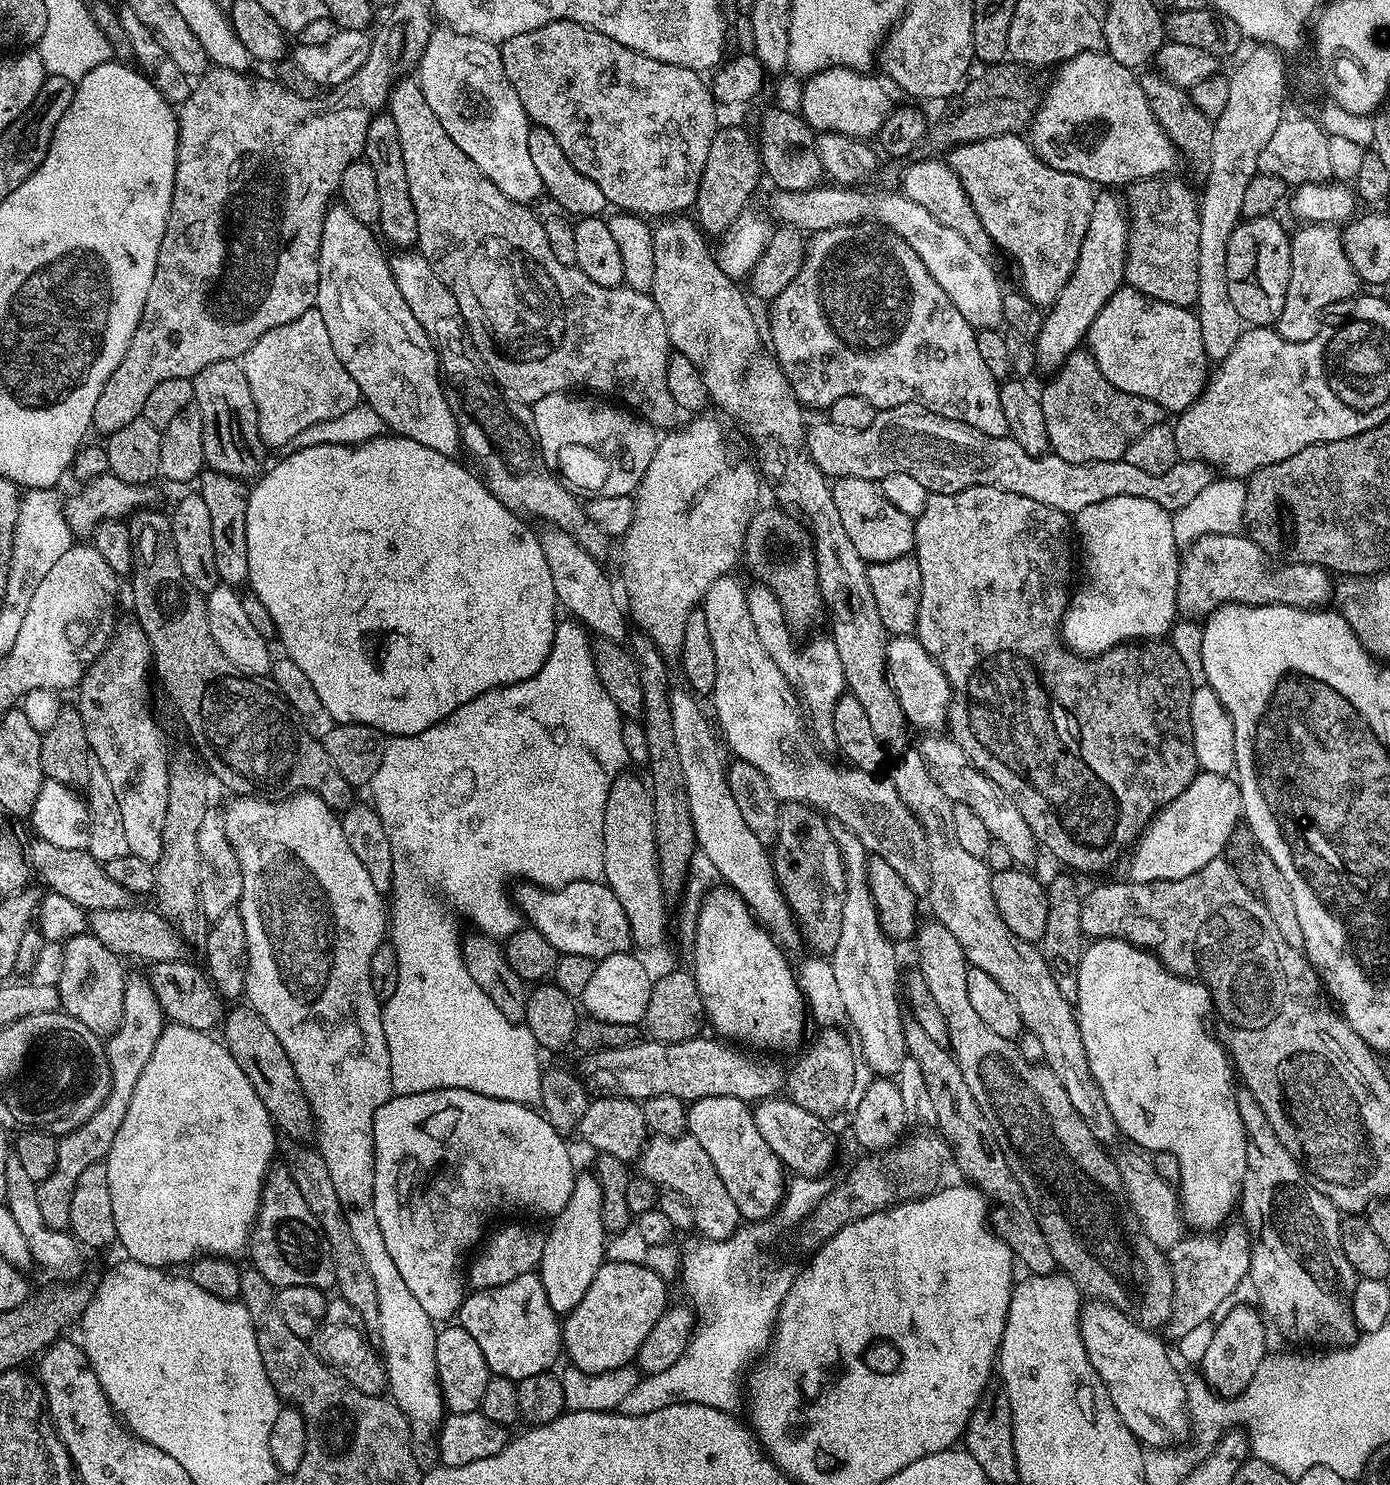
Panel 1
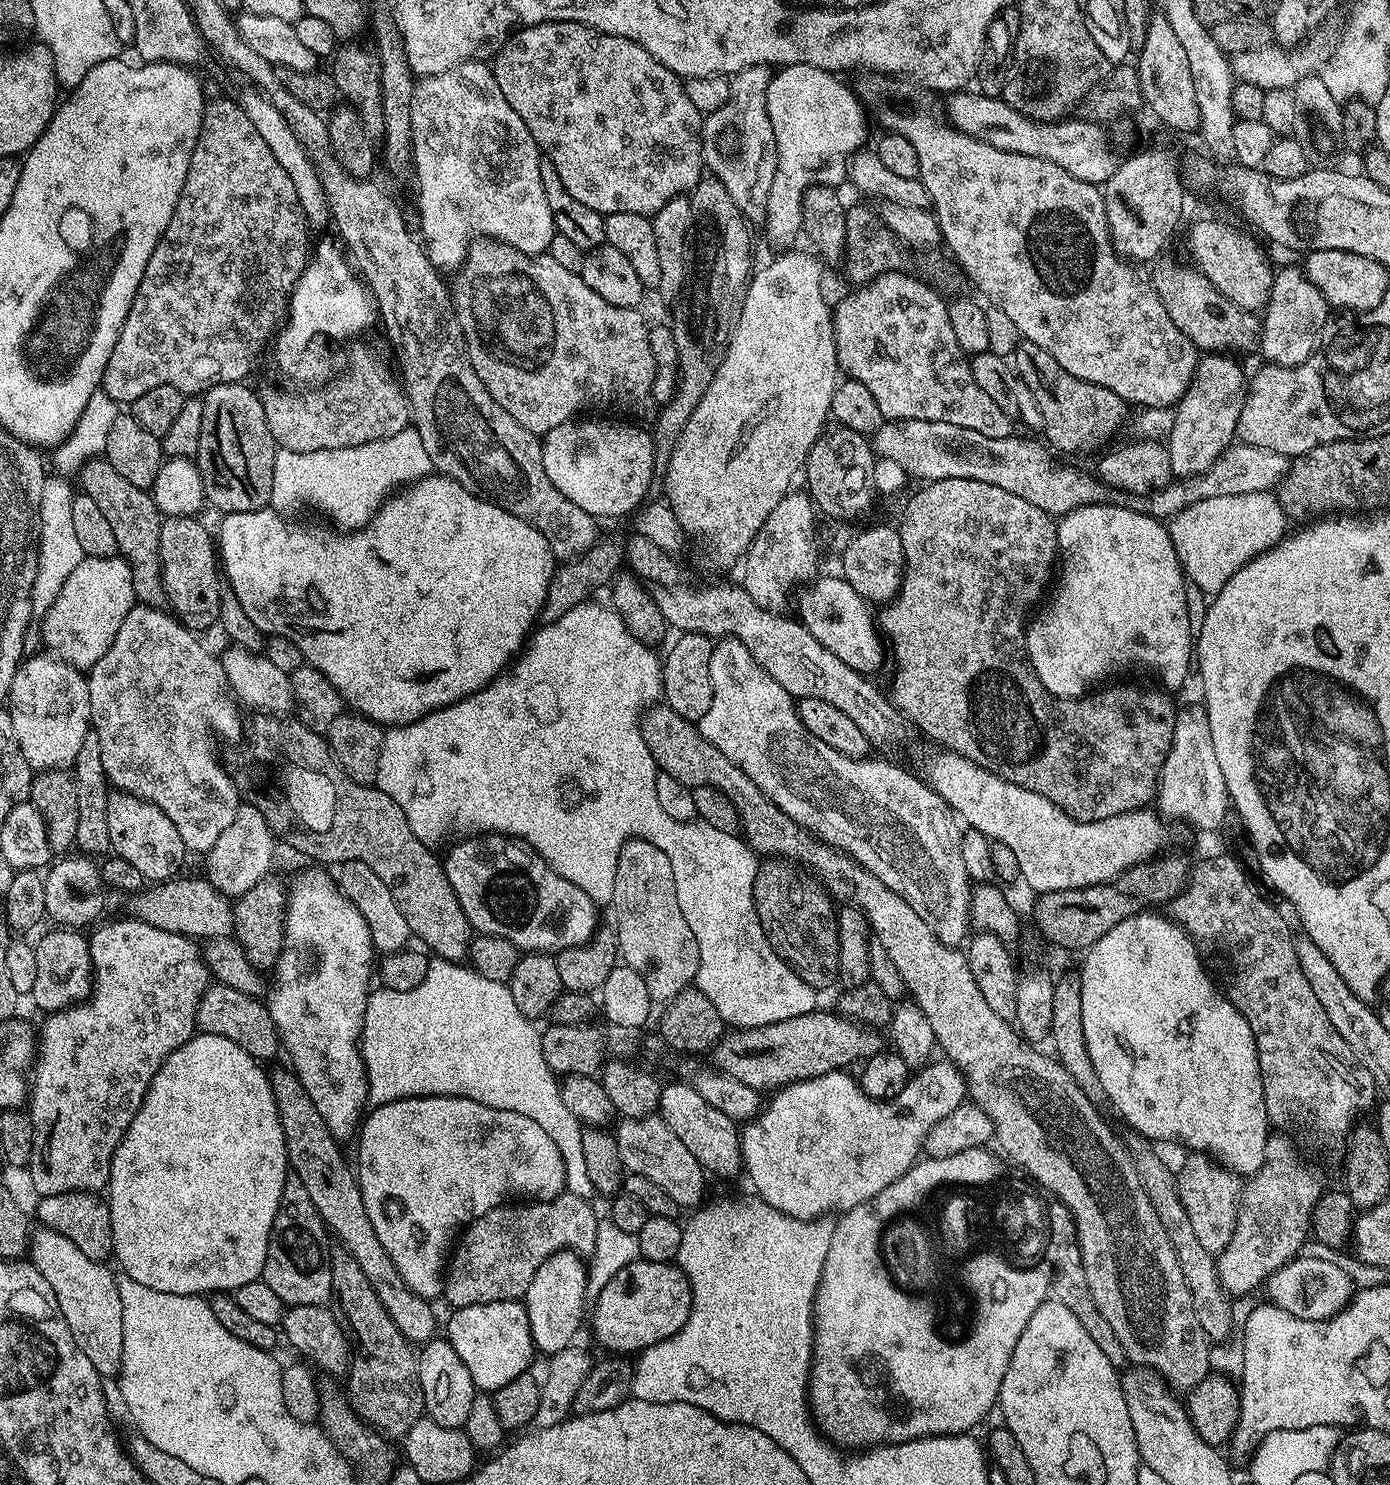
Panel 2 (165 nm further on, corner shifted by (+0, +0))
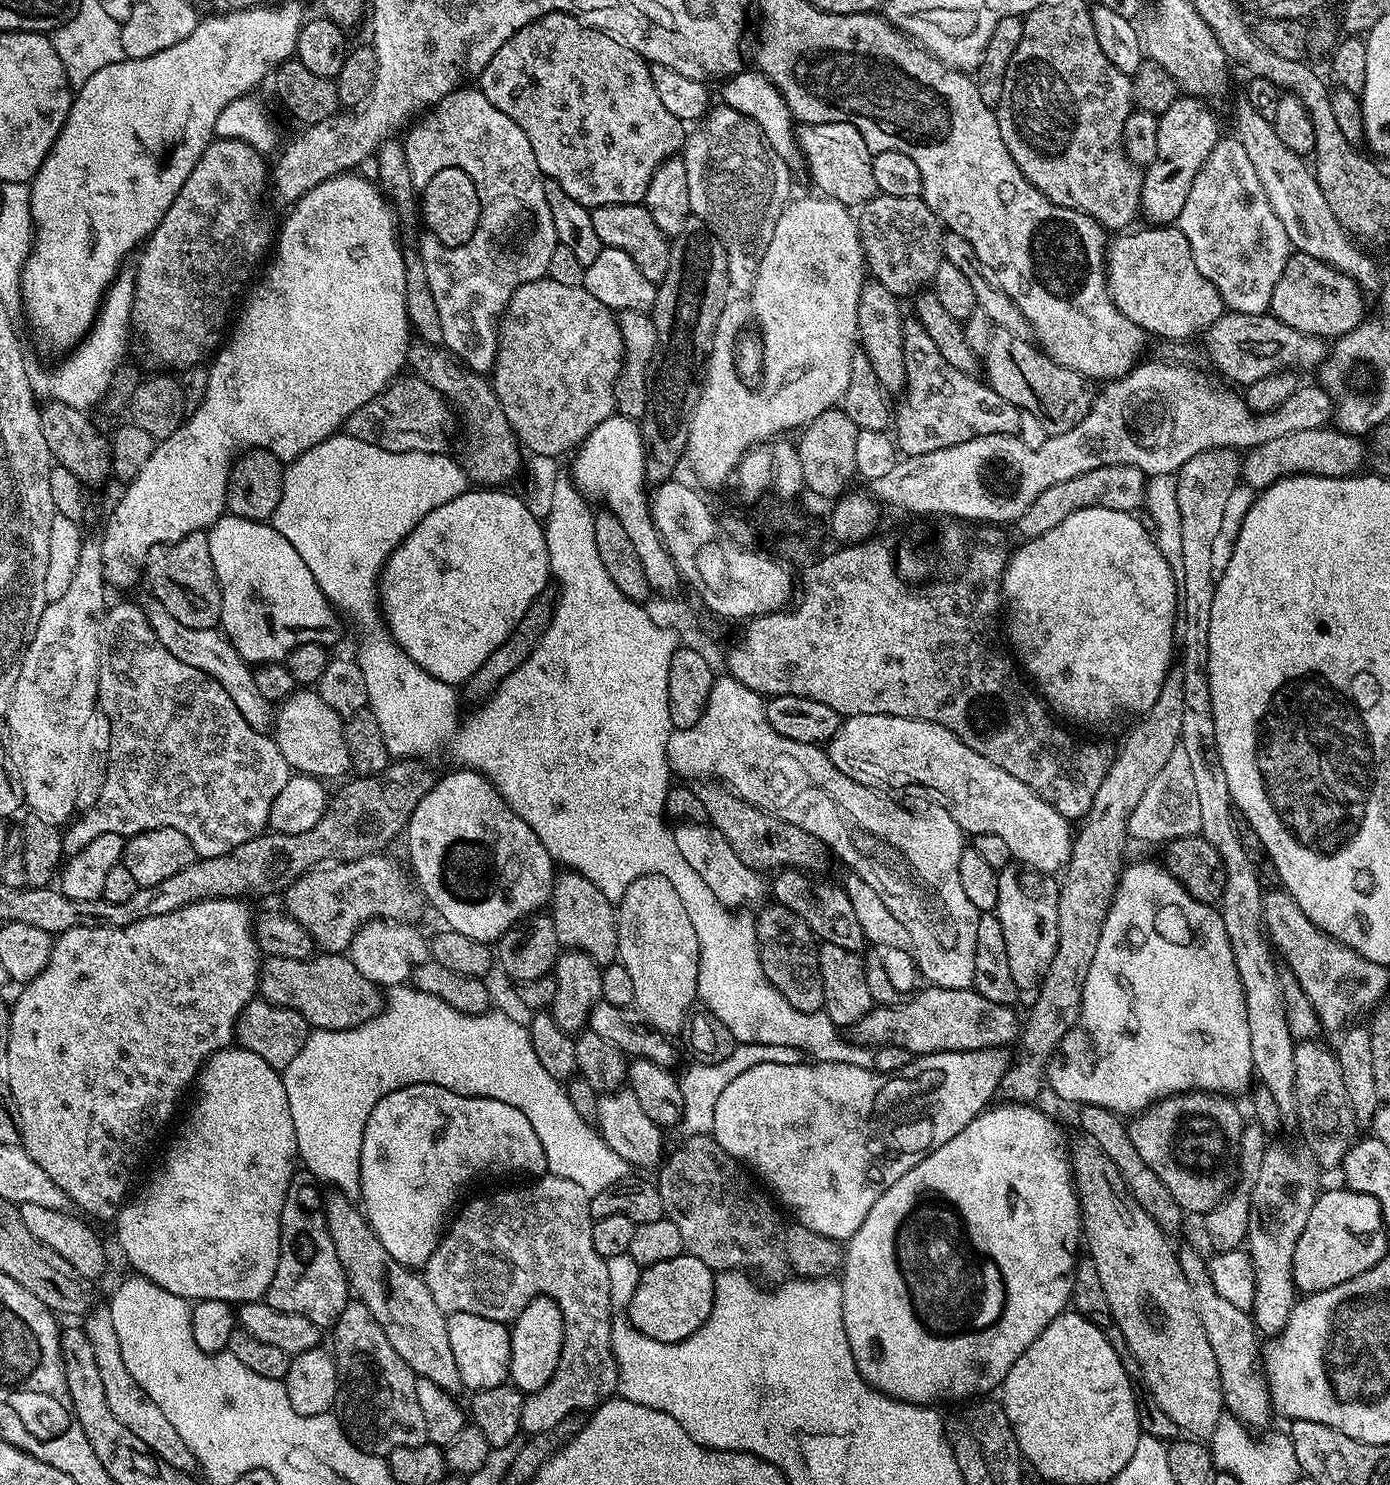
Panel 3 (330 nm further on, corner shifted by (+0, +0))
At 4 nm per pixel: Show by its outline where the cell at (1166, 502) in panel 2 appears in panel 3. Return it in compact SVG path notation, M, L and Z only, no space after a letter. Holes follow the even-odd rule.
M1325 426L1314 430L1294 430L1290 434L1282 434L1282 438L1270 438L1270 442L1262 442L1257 448L1247 449L1242 460L1242 480L1254 490L1263 490L1287 476L1301 474L1309 476L1351 476L1359 473L1363 469L1360 467L1365 467L1365 464L1365 441L1352 432L1342 432L1335 426Z

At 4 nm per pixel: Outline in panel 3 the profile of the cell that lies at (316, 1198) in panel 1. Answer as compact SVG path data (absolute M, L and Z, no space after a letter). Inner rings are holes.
M349 1299L330 1335L334 1371L340 1375L338 1417L349 1440L360 1451L385 1458L399 1448L429 1443L426 1418L422 1418L422 1406L418 1406L418 1377L398 1358L398 1350L386 1342L382 1326L374 1322L367 1306Z

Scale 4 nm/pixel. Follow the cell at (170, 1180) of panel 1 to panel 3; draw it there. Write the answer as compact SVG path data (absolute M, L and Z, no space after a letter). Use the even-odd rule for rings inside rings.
M229 1046L215 1052L198 1073L198 1088L200 1097L180 1132L180 1137L168 1148L164 1156L164 1165L156 1172L156 1177L137 1194L133 1195L121 1207L114 1221L116 1240L120 1243L120 1252L128 1259L130 1267L134 1268L143 1279L151 1280L162 1290L166 1290L182 1299L195 1302L198 1300L225 1300L228 1304L239 1306L260 1302L268 1295L270 1282L274 1282L274 1274L278 1270L278 1254L280 1253L280 1211L288 1188L292 1185L292 1174L297 1171L298 1157L296 1154L296 1135L294 1134L294 1118L290 1118L290 1102L288 1088L284 1084L283 1075L270 1066L258 1054L239 1046Z

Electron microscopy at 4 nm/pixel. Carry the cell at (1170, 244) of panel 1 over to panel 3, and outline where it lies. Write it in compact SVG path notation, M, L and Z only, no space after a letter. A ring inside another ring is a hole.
M1231 310L1225 311L1220 319L1214 321L1203 333L1202 339L1209 358L1220 367L1221 374L1233 380L1228 382L1241 386L1253 384L1267 376L1275 376L1281 370L1319 369L1329 350L1329 345L1321 337L1307 336L1305 332L1294 330L1276 316L1251 316Z

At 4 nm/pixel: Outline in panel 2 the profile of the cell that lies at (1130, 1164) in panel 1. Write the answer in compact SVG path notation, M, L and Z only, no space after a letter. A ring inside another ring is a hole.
M1192 1152L1184 1160L1184 1169L1176 1172L1176 1185L1182 1206L1186 1206L1186 1214L1194 1226L1194 1234L1198 1234L1198 1242L1202 1242L1208 1252L1220 1253L1232 1241L1234 1234L1236 1209L1242 1191L1241 1177L1214 1162L1213 1157L1202 1152Z

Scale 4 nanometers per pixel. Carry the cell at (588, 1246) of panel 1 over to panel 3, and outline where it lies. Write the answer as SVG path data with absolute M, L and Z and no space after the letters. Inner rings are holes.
M535 1296L518 1314L516 1320L511 1321L510 1331L510 1366L508 1367L508 1380L512 1387L525 1394L542 1390L546 1382L558 1370L558 1358L562 1354L564 1341L564 1323L562 1310L548 1296Z

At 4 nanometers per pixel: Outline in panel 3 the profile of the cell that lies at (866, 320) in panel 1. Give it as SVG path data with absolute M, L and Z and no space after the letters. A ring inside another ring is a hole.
M905 323L904 357L908 387L902 393L904 401L894 408L894 439L904 456L930 454L930 450L942 450L986 434L1011 436L1018 432L1020 409L1006 402L983 379L954 370L923 324Z

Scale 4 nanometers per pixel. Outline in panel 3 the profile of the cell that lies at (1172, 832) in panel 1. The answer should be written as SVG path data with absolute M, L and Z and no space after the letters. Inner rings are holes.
M857 714L847 717L841 723L838 731L827 741L826 751L830 762L834 762L834 766L838 766L838 770L842 770L847 776L857 773L859 777L866 778L864 776L868 775L867 779L877 780L872 781L877 785L889 784L890 787L901 788L904 792L910 791L912 784L925 788L932 795L933 802L941 804L944 807L941 809L947 816L954 818L954 822L964 833L969 837L998 834L998 838L1004 839L1006 846L1010 846L1013 861L1021 865L1045 874L1056 874L1068 867L1074 839L1073 829L1068 829L1071 828L1069 820L1058 814L1058 810L1054 810L1050 802L1034 794L1030 786L1018 782L1014 774L1006 774L1006 770L982 758L982 754L970 750L970 746L966 746L966 742L959 740L946 726L929 720L902 718L890 714Z

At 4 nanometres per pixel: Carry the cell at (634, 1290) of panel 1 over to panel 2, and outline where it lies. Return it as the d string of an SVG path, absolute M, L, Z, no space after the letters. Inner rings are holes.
M633 1258L618 1274L603 1281L604 1289L595 1293L596 1309L591 1309L590 1324L596 1340L612 1354L639 1354L682 1330L692 1309L692 1287L679 1264L650 1262Z

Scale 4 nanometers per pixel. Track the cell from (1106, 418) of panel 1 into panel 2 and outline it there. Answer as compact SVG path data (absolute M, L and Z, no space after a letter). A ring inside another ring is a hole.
M1021 339L1014 353L1014 368L1023 384L1033 391L1042 412L1043 435L1048 435L1047 443L1053 449L1080 448L1087 440L1108 440L1123 426L1128 412L1130 416L1129 405L1118 398L1114 390L1074 378L1074 374L1062 370L1062 366L1058 366L1042 346L1034 346L1034 342Z

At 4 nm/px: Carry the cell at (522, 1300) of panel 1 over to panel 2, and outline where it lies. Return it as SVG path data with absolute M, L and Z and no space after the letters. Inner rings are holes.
M503 1300L502 1302L482 1302L474 1306L455 1309L448 1320L446 1339L450 1346L462 1358L466 1370L470 1370L470 1378L474 1378L474 1386L484 1394L495 1394L506 1382L514 1382L514 1378L525 1375L532 1364L532 1359L538 1356L536 1343L530 1334L530 1318L526 1314L520 1300Z

